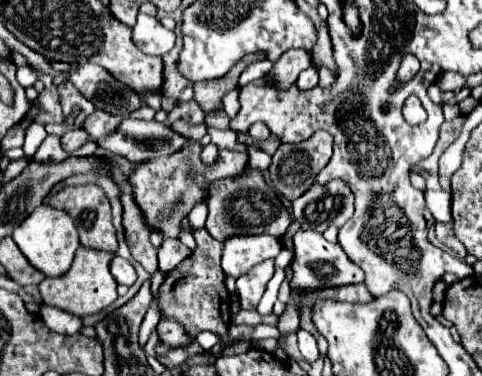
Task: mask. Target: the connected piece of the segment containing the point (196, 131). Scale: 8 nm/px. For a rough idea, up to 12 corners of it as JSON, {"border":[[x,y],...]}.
{"border":[[185,120],[173,123],[174,132],[186,141],[206,135],[206,125],[193,125]]}

